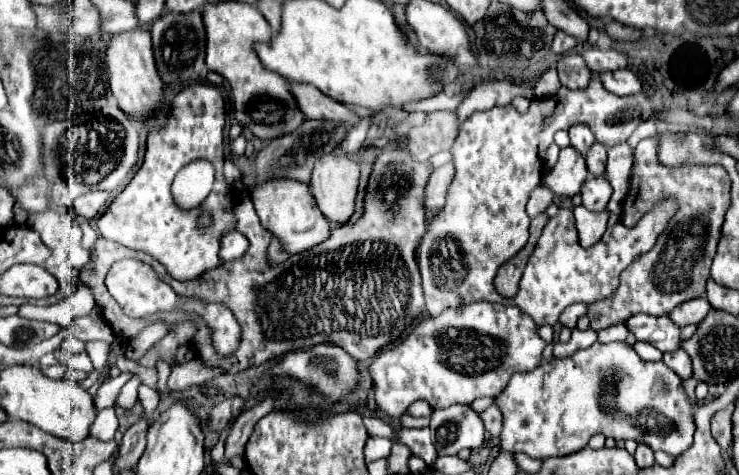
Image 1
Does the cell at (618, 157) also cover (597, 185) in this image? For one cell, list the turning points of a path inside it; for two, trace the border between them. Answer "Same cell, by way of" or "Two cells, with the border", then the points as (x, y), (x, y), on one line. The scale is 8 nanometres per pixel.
Two cells, with the border (605, 175), (612, 186), (612, 196), (610, 197), (609, 203), (607, 204), (607, 209)

